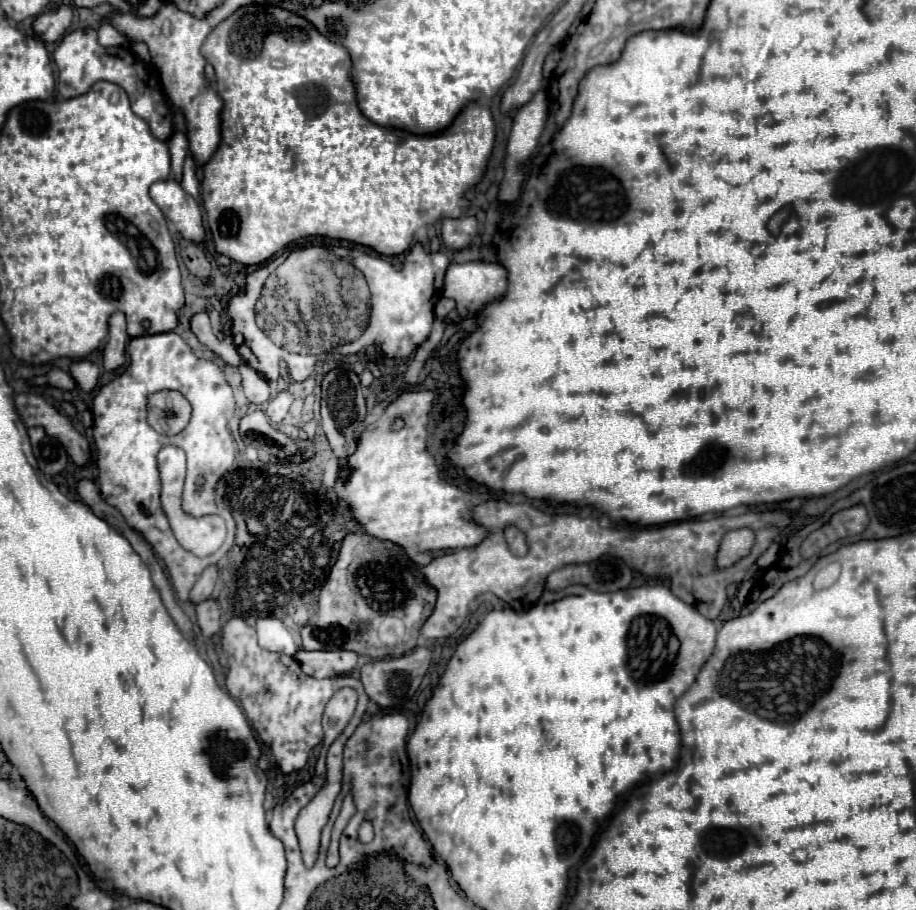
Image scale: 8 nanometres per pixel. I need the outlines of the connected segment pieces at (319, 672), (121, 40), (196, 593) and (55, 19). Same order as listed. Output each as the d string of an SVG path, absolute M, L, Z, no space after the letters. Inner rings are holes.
M333 650L333 652L303 652L295 654L303 672L315 678L329 678L329 676L343 676L357 666L357 654L347 650Z
M109 19L102 21L102 24L100 24L97 30L97 34L98 42L104 47L129 47L128 40L114 28Z
M207 566L203 570L201 578L197 580L197 584L191 590L191 602L199 604L199 602L207 600L211 596L211 592L213 592L213 586L215 586L217 578L219 578L219 566Z
M69 6L49 8L43 14L39 14L35 18L35 22L31 24L33 34L35 34L35 38L39 38L47 44L55 44L67 32L67 28L71 26L71 20L73 20L73 12Z

